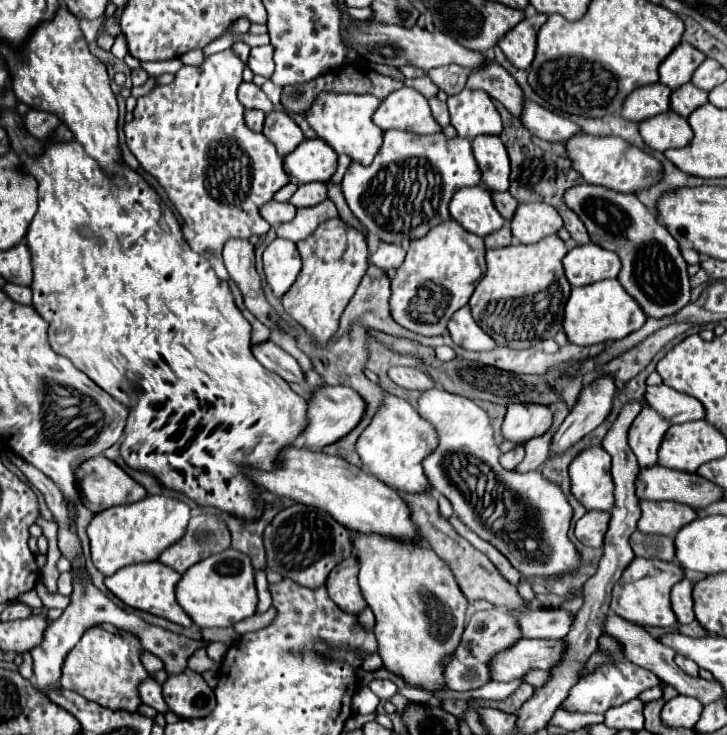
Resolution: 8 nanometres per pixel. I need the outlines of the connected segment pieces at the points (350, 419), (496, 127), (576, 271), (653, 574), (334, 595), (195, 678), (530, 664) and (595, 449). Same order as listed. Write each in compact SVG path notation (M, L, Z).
M323 385L317 391L313 391L311 395L311 403L307 409L307 427L301 433L301 443L309 449L323 449L331 443L337 443L339 439L343 439L351 429L357 427L357 423L363 419L365 415L365 399L351 387L329 387Z
M463 89L461 93L447 99L451 125L457 129L461 137L477 137L477 135L499 135L501 133L501 117L485 91Z
M587 243L571 249L563 259L563 267L567 281L573 287L581 287L617 277L621 269L621 261L617 253L601 249L595 243Z
M635 557L627 569L623 571L621 579L613 587L613 601L611 601L611 611L617 613L619 617L643 625L643 627L673 627L677 625L675 613L671 613L671 601L669 593L677 581L681 581L683 569L677 563L665 563L657 559L643 559Z
M355 555L347 557L341 561L327 579L327 591L329 597L347 613L361 613L361 609L367 607L359 583L357 583L357 573L359 573L359 561Z
M191 669L181 675L169 675L163 683L163 697L169 709L183 719L205 717L217 705L213 689Z
M521 639L513 649L499 653L491 661L495 681L513 681L531 669L553 669L563 661L563 639Z
M591 445L583 449L569 465L571 493L577 501L593 511L611 511L613 479L611 479L611 455L601 445Z

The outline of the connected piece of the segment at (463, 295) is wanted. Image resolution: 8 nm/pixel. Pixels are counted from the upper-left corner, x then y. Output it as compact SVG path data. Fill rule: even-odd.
M455 221L437 225L425 237L411 241L403 265L397 269L391 281L391 317L405 329L437 337L443 335L449 317L463 305L467 305L477 283L485 275L485 245L483 239L467 233Z

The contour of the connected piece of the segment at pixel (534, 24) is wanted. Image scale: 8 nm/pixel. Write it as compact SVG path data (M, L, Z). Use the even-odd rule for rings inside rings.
M535 13L531 17L525 17L525 21L515 25L509 33L505 33L505 37L501 37L499 47L517 69L529 69L535 57L537 31L545 21L547 21L547 15Z

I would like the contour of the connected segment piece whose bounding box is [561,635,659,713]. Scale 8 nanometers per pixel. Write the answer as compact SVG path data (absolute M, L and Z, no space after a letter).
M603 635L601 641L599 641L599 649L609 651L615 663L605 665L605 667L599 667L595 673L587 675L587 677L581 677L581 679L571 687L567 699L561 703L561 709L569 711L569 713L605 713L605 711L611 709L611 707L617 707L617 705L623 705L623 703L635 699L641 691L659 685L659 683L657 683L657 681L659 681L657 675L649 673L647 669L641 669L639 665L633 665L631 661L625 661L623 651L619 649L619 645L617 645L611 637Z

